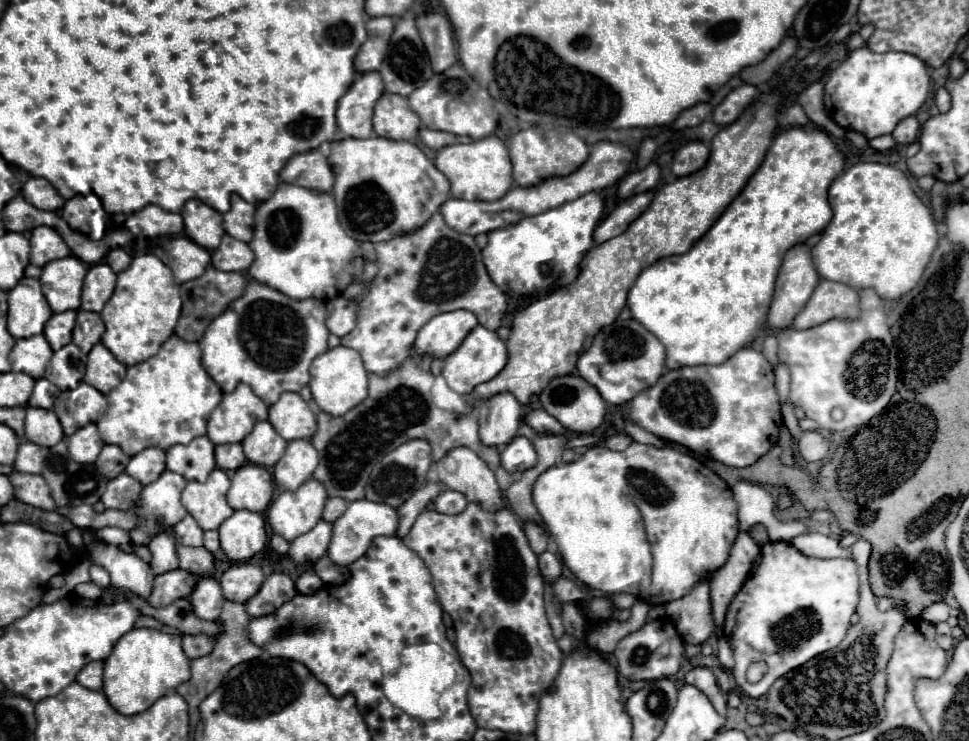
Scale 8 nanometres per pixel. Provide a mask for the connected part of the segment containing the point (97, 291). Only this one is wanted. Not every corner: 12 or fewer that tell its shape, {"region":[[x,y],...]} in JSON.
{"region":[[104,262],[84,278],[80,308],[100,312],[110,300],[116,274]]}

